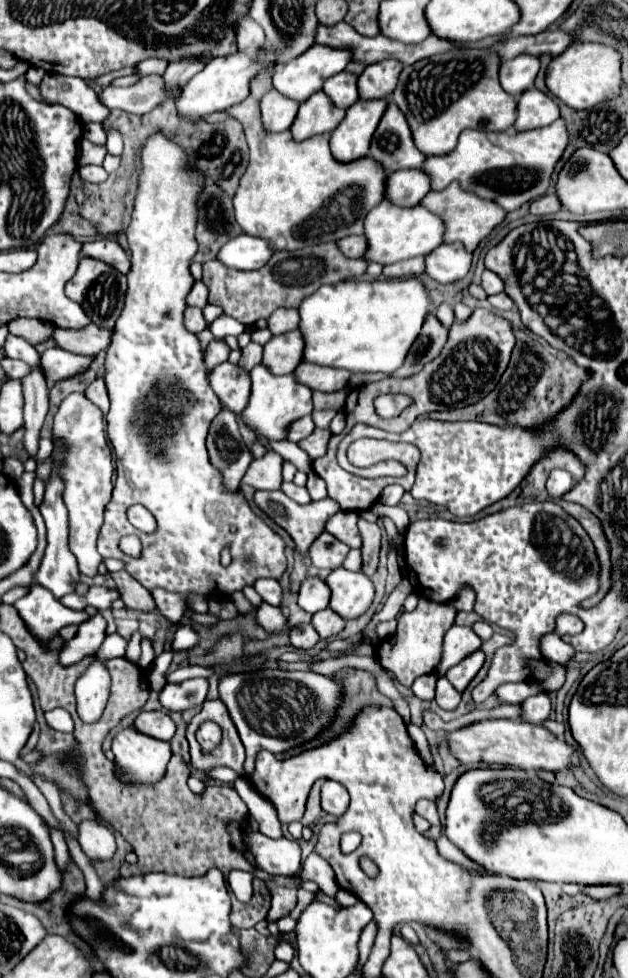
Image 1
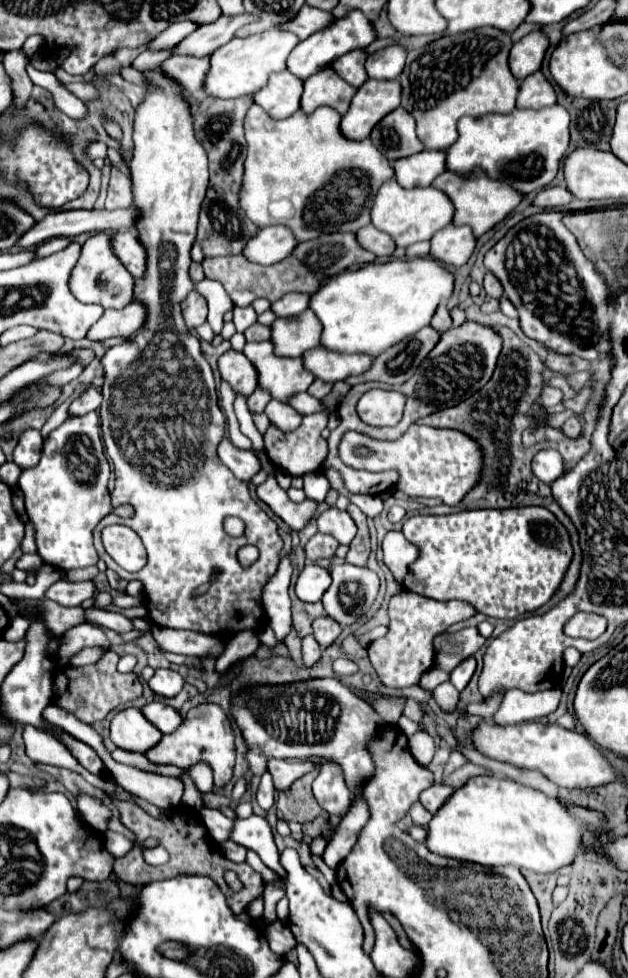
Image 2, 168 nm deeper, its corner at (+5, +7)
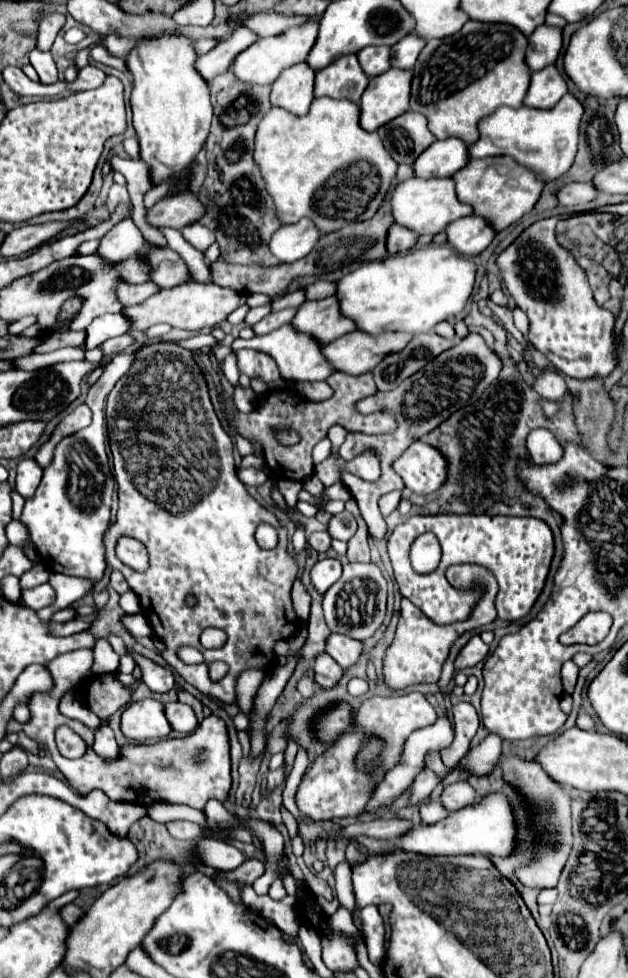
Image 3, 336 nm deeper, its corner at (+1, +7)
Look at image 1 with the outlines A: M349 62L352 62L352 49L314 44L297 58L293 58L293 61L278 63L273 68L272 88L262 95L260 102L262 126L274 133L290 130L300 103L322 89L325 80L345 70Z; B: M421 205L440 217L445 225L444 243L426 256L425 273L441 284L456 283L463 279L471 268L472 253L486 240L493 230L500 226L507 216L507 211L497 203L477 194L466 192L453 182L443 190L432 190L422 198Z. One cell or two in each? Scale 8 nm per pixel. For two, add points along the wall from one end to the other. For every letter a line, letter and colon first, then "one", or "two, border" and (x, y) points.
A: two, border (272, 87), (275, 87), (282, 94), (299, 103)
B: two, border (444, 243), (459, 241), (472, 252)

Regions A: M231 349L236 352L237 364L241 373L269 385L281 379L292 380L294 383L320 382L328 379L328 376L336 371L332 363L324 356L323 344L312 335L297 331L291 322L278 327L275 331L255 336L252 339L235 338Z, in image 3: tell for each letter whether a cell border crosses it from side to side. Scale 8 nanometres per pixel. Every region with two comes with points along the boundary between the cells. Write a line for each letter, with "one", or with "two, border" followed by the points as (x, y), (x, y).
A: two, border (235, 351), (240, 347), (250, 347), (267, 353), (274, 360), (282, 378)

